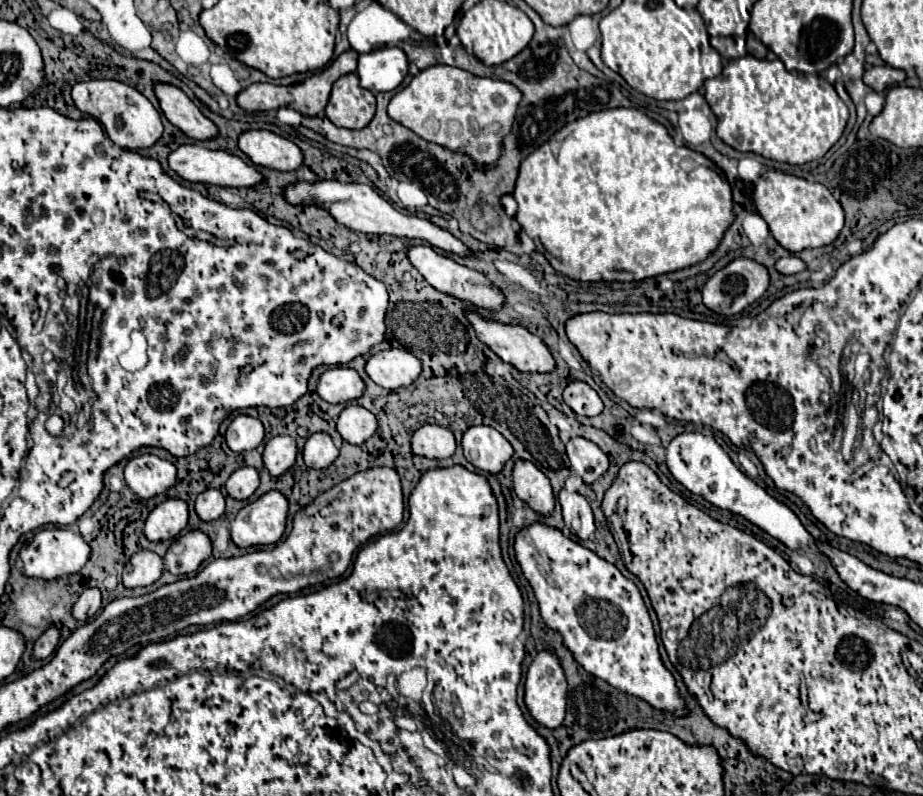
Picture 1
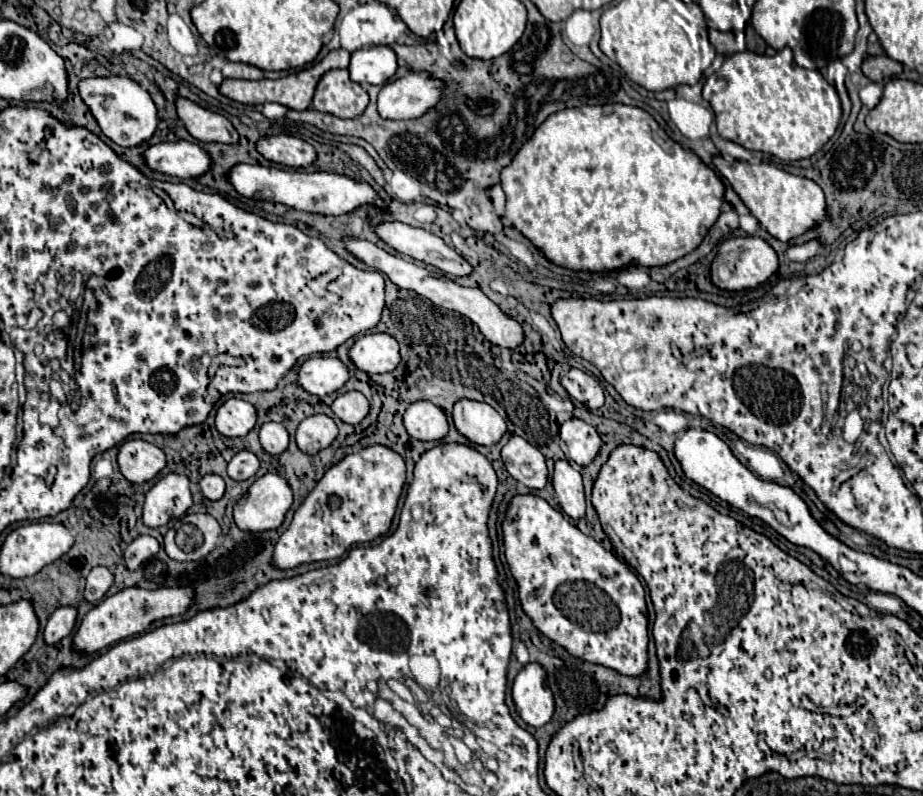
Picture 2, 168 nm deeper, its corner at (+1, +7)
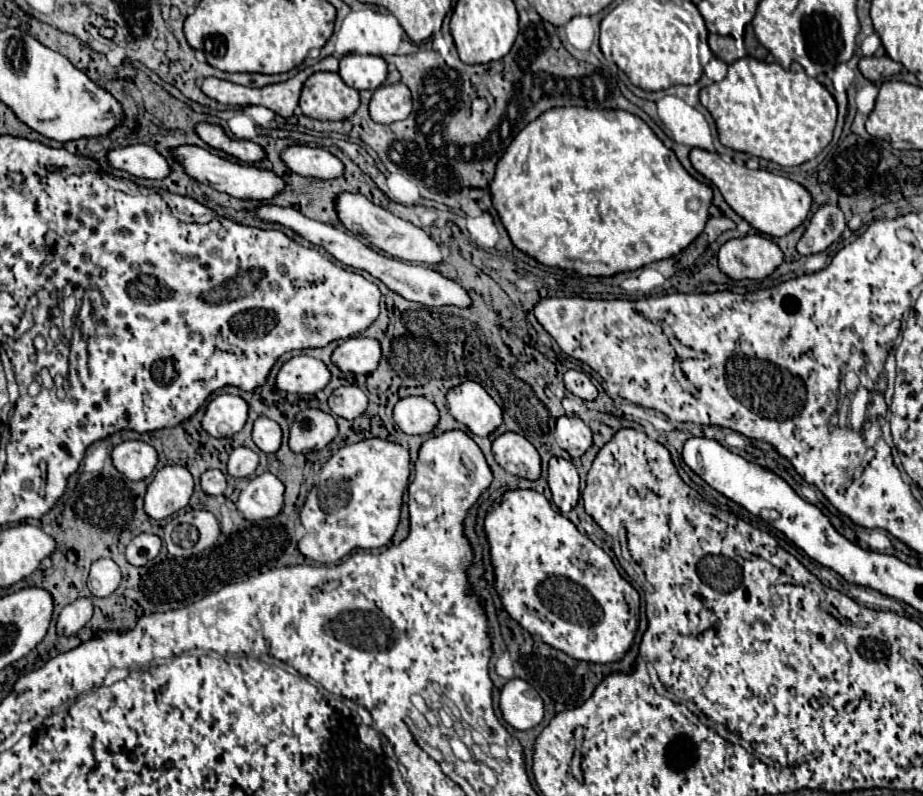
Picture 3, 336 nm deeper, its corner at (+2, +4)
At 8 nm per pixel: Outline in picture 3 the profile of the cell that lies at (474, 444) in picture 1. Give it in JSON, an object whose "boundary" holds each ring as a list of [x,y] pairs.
{"boundary":[[[474,380],[454,386],[446,394],[450,414],[474,434],[488,436],[502,424],[502,410],[494,398]]]}

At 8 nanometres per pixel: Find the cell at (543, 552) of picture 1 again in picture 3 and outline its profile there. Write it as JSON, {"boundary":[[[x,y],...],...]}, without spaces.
{"boundary":[[[522,488],[506,490],[500,496],[500,500],[494,502],[492,510],[486,514],[484,530],[486,530],[486,538],[488,538],[488,546],[490,546],[490,562],[492,562],[492,568],[494,568],[494,588],[498,592],[498,596],[500,596],[500,602],[502,602],[504,610],[510,614],[510,618],[516,620],[526,632],[530,632],[530,636],[542,638],[552,648],[562,650],[562,652],[566,652],[568,656],[572,656],[576,660],[586,660],[586,662],[596,662],[596,664],[610,664],[610,662],[620,660],[626,654],[626,650],[634,642],[634,632],[628,628],[628,620],[632,616],[630,610],[640,610],[640,596],[638,596],[638,592],[620,576],[620,572],[616,570],[612,558],[602,548],[598,548],[588,536],[580,534],[578,528],[566,516],[556,512],[550,506],[550,502],[540,492],[536,492],[536,490],[522,490]]]}

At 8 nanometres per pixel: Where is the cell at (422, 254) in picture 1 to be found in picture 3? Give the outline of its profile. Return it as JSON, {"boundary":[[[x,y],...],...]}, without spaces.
{"boundary":[[[340,192],[336,196],[336,214],[348,232],[352,232],[356,236],[364,236],[372,246],[380,248],[382,252],[386,252],[392,258],[424,262],[424,264],[432,264],[432,266],[442,262],[442,254],[440,254],[438,244],[422,228],[390,214],[388,210],[384,210],[382,206],[376,206],[374,202],[370,202],[362,194]]]}

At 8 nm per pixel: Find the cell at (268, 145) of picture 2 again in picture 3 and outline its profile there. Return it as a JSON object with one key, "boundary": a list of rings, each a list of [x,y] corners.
{"boundary":[[[290,146],[284,150],[282,160],[286,166],[300,174],[318,180],[334,180],[344,174],[344,164],[326,148],[312,148],[312,146]]]}

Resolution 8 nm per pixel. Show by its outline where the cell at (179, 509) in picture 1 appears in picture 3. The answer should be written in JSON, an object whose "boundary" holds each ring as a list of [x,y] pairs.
{"boundary":[[[164,466],[148,486],[144,510],[150,518],[168,518],[188,504],[192,490],[192,474],[184,466]]]}

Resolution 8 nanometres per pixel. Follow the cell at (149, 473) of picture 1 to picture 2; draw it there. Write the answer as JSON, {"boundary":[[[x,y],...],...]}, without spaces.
{"boundary":[[[133,439],[119,447],[117,463],[125,479],[131,483],[145,483],[159,475],[159,471],[167,465],[167,459],[159,447],[143,439]]]}

